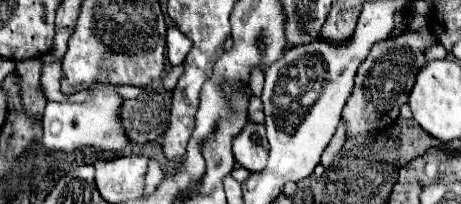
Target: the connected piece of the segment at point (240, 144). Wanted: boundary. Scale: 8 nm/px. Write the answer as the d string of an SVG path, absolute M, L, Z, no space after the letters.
M248 122L234 140L234 156L248 172L260 172L268 160L268 140L262 124Z

